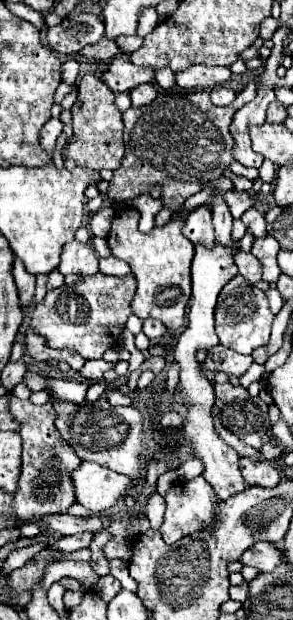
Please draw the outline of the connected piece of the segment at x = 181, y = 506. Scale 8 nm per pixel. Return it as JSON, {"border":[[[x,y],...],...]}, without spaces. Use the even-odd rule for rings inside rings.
{"border":[[[197,476],[197,478],[187,480],[187,482],[177,482],[177,484],[173,484],[173,488],[169,488],[169,492],[165,494],[165,500],[167,500],[165,522],[163,522],[163,526],[159,528],[165,544],[175,544],[175,542],[181,540],[183,536],[189,536],[189,534],[193,534],[193,532],[211,528],[211,524],[217,520],[215,508],[217,508],[217,502],[219,502],[219,500],[217,500],[211,484],[209,484],[203,476]]]}

